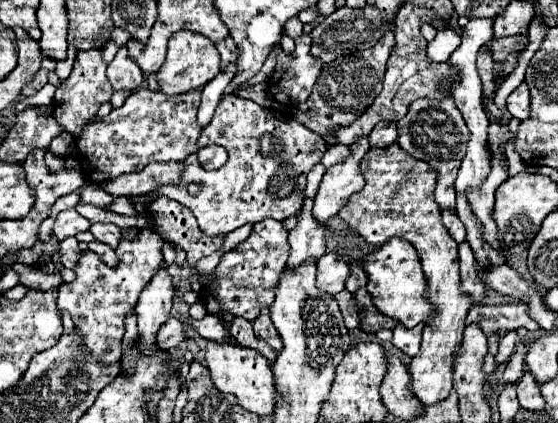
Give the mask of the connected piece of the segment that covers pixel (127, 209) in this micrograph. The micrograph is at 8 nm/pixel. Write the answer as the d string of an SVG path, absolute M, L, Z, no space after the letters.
M117 197L117 199L113 199L113 205L111 205L109 209L111 209L111 211L115 211L115 213L119 213L119 215L139 217L139 213L137 213L137 211L133 211L135 207L133 207L131 199L125 199L125 197Z

